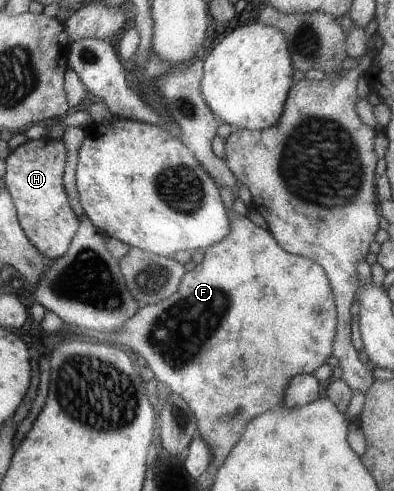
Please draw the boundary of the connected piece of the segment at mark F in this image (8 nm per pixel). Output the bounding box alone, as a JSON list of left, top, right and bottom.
[68,210,337,475]

